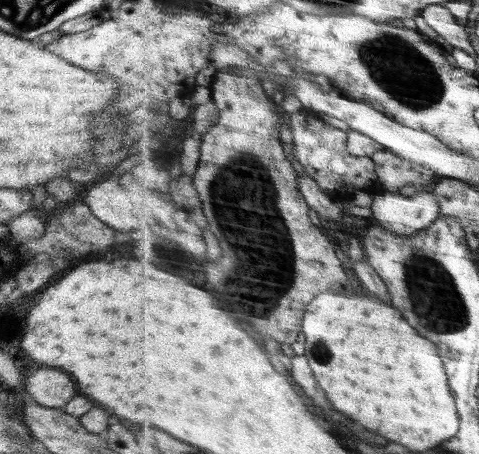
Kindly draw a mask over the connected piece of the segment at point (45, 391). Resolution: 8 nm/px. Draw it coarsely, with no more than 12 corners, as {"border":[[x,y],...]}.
{"border":[[40,368],[24,388],[46,408],[63,409],[76,394],[66,372]]}

